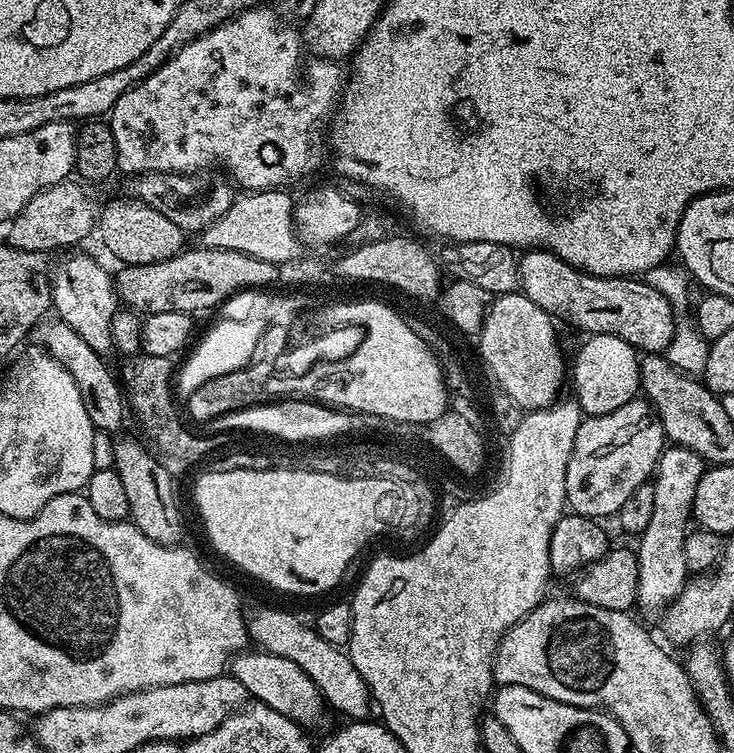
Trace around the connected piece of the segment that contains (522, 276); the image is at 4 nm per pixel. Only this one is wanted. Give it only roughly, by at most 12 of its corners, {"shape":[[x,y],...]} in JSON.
{"shape":[[521,251],[519,291],[584,334],[667,353],[672,303],[643,279]]}

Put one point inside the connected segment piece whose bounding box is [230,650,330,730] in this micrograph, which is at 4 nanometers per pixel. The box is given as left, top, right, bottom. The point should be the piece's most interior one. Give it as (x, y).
(276, 682)

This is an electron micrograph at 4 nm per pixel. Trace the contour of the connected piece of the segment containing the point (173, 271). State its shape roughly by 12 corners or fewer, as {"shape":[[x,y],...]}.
{"shape":[[189,247],[114,276],[136,314],[208,312],[271,289],[281,269]]}

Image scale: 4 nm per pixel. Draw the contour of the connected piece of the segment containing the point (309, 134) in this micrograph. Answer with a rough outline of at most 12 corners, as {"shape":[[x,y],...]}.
{"shape":[[275,7],[176,49],[110,113],[116,167],[283,189],[344,95]]}

